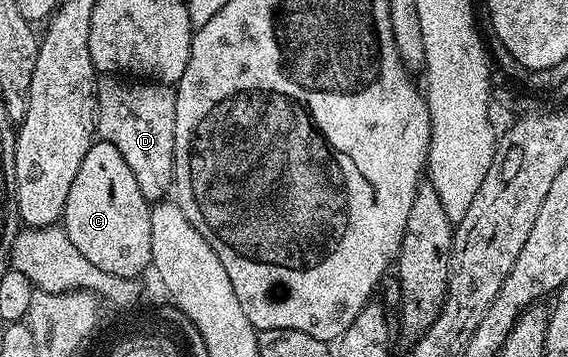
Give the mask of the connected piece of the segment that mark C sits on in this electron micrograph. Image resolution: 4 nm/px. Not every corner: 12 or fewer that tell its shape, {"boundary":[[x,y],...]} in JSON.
{"boundary":[[93,142],[63,229],[102,273],[152,262],[150,200],[126,157]]}

